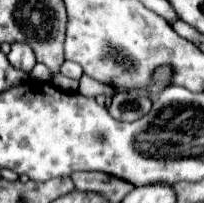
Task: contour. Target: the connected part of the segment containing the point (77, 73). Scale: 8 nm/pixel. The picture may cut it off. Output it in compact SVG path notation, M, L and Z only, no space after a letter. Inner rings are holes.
M65 62L65 64L61 66L61 74L67 76L67 78L73 78L73 80L79 80L79 78L83 76L83 70L81 70L81 66L75 64L75 62Z

